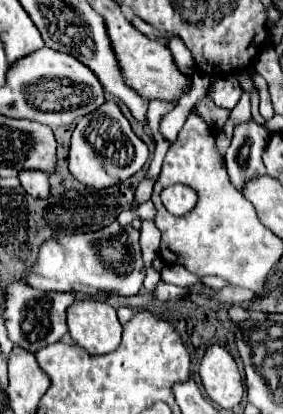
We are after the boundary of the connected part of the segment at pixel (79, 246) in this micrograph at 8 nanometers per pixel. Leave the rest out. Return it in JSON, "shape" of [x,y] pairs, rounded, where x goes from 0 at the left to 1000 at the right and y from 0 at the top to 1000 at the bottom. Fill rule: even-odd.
{"shape":[[[399,534],[392,543],[336,563],[251,568],[251,572],[223,572],[201,582],[180,577],[152,587],[138,606],[138,635],[110,650],[95,679],[117,698],[138,698],[138,703],[272,703],[307,713],[336,713],[357,703],[392,703],[392,708],[413,703],[420,713],[449,717],[449,713],[491,708],[491,698],[505,693],[505,674],[512,674],[512,645],[491,606],[491,563],[463,543],[428,548],[413,534]]]}

